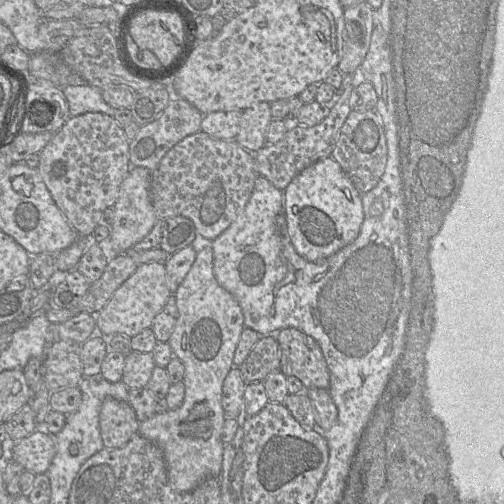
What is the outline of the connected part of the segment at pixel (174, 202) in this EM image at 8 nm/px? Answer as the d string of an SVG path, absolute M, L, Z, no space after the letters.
M198 131L185 137L172 147L151 171L150 200L159 218L183 216L190 219L197 235L214 240L240 215L251 197L259 177L253 153L241 147L235 140L221 140Z

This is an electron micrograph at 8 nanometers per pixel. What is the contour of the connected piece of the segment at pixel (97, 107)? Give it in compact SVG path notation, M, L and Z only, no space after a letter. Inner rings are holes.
M65 86L61 87L69 105L71 117L76 117L87 112L102 112L111 117L117 109L108 105L102 97L101 90L90 86Z

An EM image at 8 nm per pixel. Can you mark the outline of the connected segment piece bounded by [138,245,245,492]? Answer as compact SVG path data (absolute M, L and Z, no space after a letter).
M211 245L197 253L174 296L178 317L167 343L185 368L184 400L179 408L167 409L141 421L138 434L162 450L172 488L189 492L207 479L220 476L224 450L221 434L226 419L221 403L222 387L234 366L234 353L245 325L240 304L215 278Z

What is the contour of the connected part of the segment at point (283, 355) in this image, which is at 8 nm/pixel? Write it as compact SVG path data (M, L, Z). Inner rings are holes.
M296 328L276 333L280 347L280 371L298 378L305 388L329 388L329 370L318 343Z

